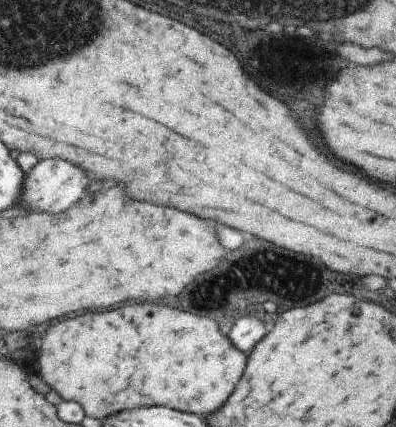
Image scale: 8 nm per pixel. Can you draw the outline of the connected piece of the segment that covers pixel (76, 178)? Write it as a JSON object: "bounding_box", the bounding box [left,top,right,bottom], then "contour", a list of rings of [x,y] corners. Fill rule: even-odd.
{"bounding_box":[16,159,92,215],"contour":[[[47,159],[38,163],[30,174],[26,175],[22,201],[16,206],[27,210],[28,215],[39,213],[56,215],[56,213],[68,211],[86,196],[86,189],[90,187],[90,183],[92,183],[92,177],[82,167],[76,167],[74,163],[64,159]]]}

